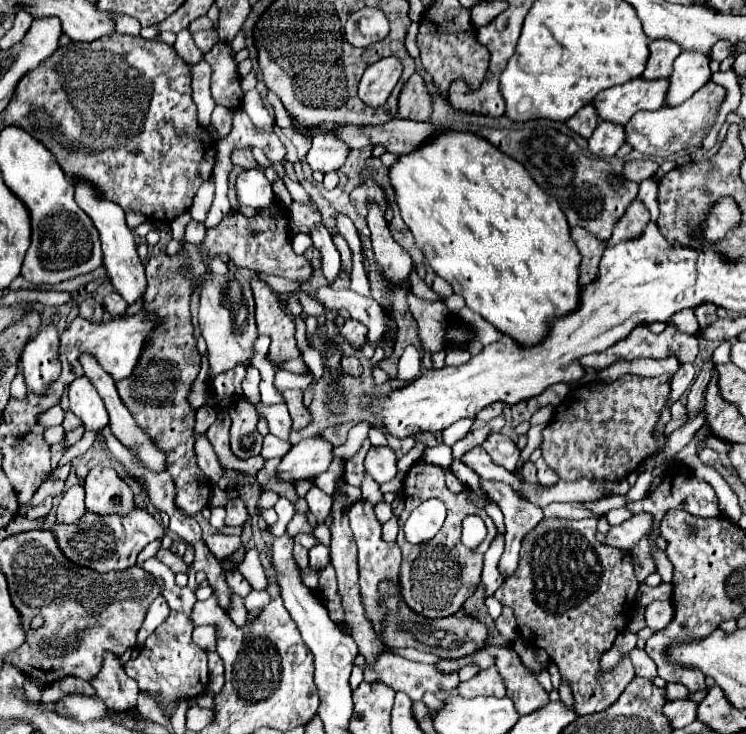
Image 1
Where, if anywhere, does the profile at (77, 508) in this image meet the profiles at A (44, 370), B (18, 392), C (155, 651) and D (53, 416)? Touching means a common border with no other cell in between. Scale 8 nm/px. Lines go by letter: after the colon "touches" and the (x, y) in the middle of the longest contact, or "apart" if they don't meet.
A: apart
B: apart
C: apart
D: apart

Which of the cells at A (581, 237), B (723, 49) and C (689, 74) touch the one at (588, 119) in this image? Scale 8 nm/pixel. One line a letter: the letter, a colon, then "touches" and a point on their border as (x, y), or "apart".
A: apart
B: apart
C: apart

